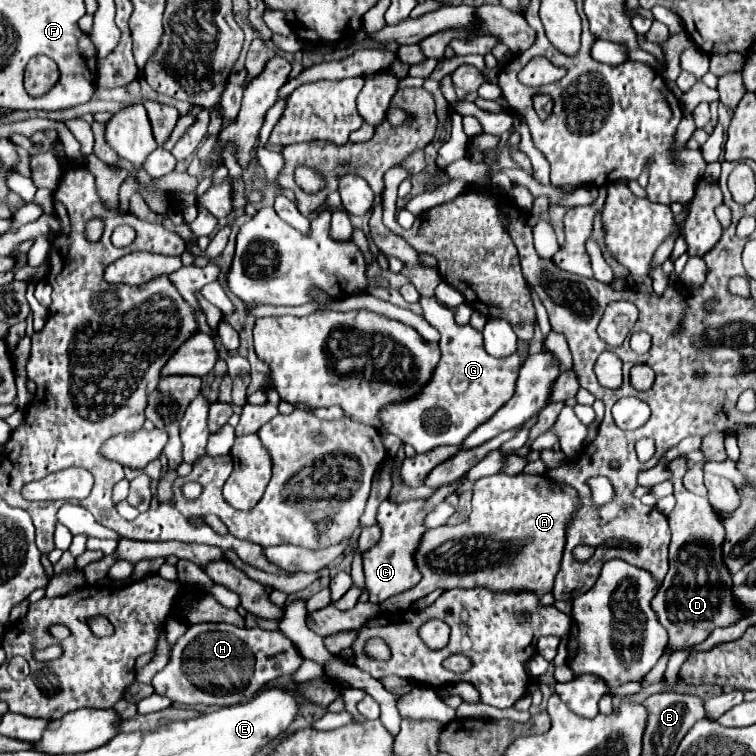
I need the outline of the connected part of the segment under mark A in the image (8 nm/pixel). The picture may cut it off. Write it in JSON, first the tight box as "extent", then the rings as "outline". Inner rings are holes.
{"extent":[383,474,579,612],"outline":[[[495,474],[479,478],[473,486],[473,510],[467,522],[457,526],[439,526],[427,530],[415,550],[415,564],[421,572],[421,580],[407,592],[401,592],[383,602],[383,612],[405,612],[413,602],[427,596],[437,588],[475,588],[483,586],[495,592],[533,592],[543,596],[553,590],[555,574],[559,572],[561,554],[565,546],[565,528],[569,516],[579,506],[577,492],[573,488],[553,488],[547,476],[527,476],[527,474]],[[489,538],[507,546],[507,550],[489,550]]]}

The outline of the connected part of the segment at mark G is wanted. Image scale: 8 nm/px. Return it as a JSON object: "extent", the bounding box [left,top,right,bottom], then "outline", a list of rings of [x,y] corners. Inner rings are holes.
{"extent":[381,298,521,452],"outline":[[[421,298],[423,316],[441,332],[441,362],[433,372],[433,380],[413,400],[405,404],[393,404],[381,412],[385,422],[385,434],[399,436],[405,444],[411,444],[415,452],[429,452],[429,448],[443,444],[463,444],[463,440],[483,422],[487,422],[515,392],[517,370],[521,360],[517,354],[507,358],[493,358],[483,348],[483,336],[471,324],[459,326],[453,320],[453,312],[443,308],[437,298]],[[515,360],[515,370],[501,374],[501,362]]]}

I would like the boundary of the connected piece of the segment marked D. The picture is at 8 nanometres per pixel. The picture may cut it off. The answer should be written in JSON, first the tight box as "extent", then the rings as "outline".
{"extent":[653,458,747,650],"outline":[[[677,458],[671,462],[673,486],[677,504],[669,514],[671,526],[671,546],[669,546],[669,572],[653,598],[653,610],[657,612],[661,624],[669,632],[669,646],[681,650],[693,644],[703,642],[715,628],[733,626],[739,620],[747,618],[747,612],[741,610],[731,592],[733,580],[727,570],[721,548],[725,542],[725,530],[721,518],[713,512],[707,498],[699,498],[685,490],[683,476],[687,462]]]}

